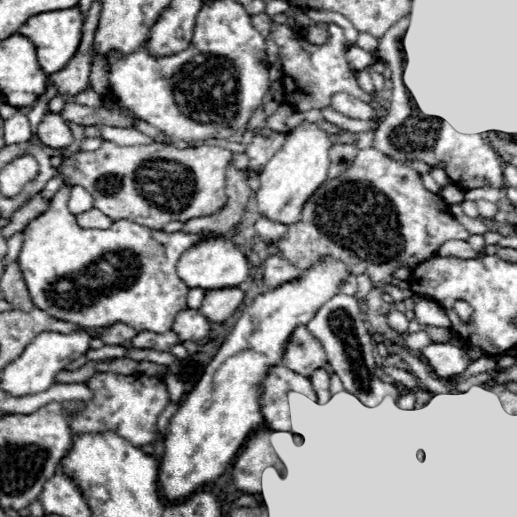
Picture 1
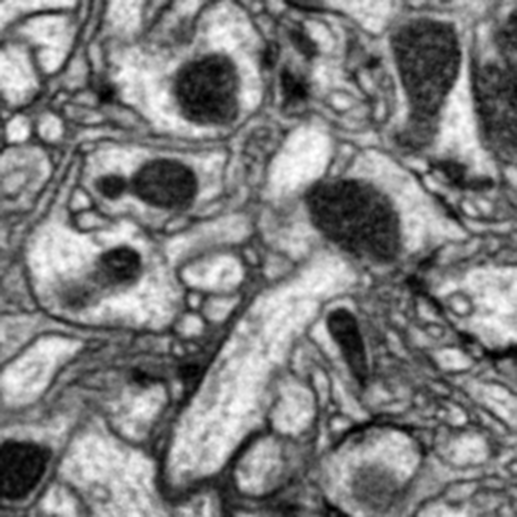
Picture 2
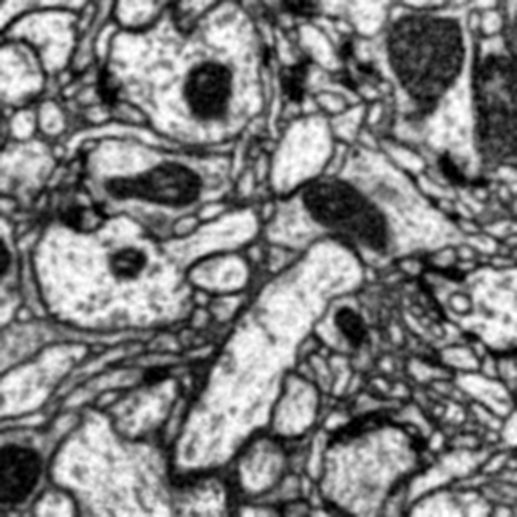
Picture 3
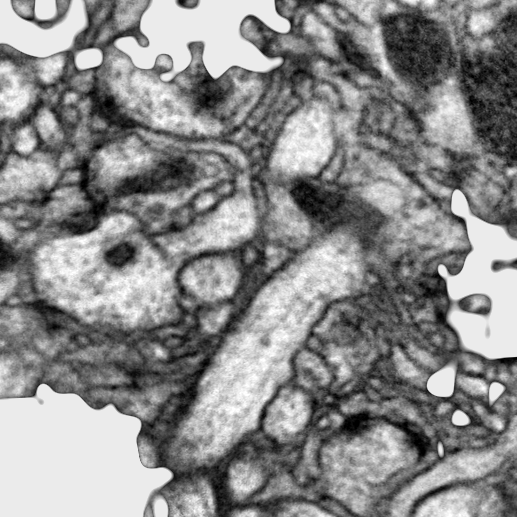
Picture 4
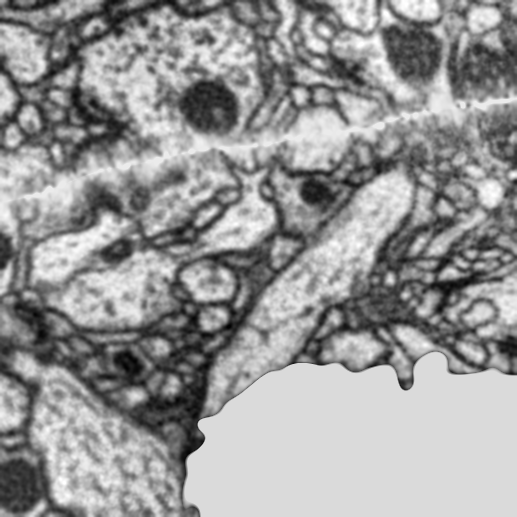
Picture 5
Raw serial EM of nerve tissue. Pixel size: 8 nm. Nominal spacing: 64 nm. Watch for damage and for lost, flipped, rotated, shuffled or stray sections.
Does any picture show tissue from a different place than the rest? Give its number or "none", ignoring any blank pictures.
none

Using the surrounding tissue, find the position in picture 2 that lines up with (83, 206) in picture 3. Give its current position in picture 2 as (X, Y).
(81, 207)

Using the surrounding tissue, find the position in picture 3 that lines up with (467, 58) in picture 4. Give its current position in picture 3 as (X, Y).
(477, 55)

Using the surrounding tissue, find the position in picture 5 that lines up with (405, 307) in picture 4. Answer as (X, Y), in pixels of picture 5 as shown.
(402, 304)

